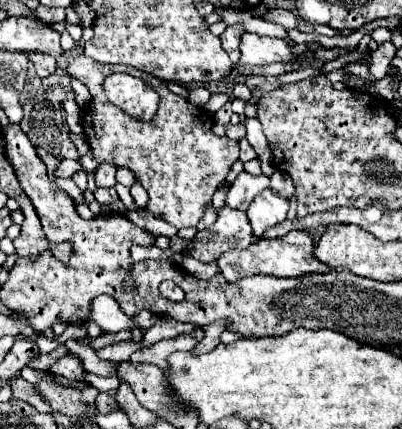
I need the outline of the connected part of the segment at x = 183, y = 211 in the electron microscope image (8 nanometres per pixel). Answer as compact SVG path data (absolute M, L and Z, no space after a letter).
M83 55L75 57L69 63L67 71L71 77L83 81L93 97L93 109L85 111L83 123L89 147L93 149L93 155L99 163L113 161L117 167L127 167L135 171L137 181L149 193L147 211L151 211L159 219L165 219L177 229L195 227L201 221L207 205L211 203L213 193L223 185L231 165L239 159L239 143L227 137L217 137L211 131L211 113L207 113L205 117L203 109L191 105L185 97L171 93L161 83L161 79L155 79L153 75L147 75L143 71L138 72L133 67L117 67L118 72L142 78L149 86L155 87L155 91L159 93L159 109L147 123L133 119L125 111L109 103L103 91L105 77L117 71L115 65L105 65Z

